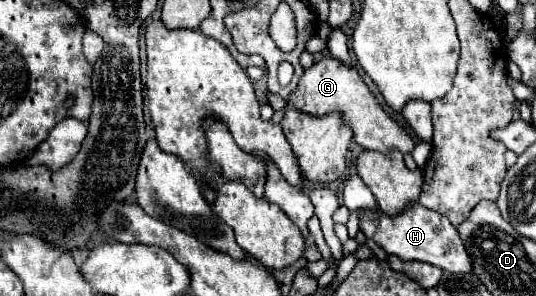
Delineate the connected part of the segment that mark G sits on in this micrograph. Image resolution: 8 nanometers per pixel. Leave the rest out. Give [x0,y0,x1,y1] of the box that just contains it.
[272,58,416,154]

